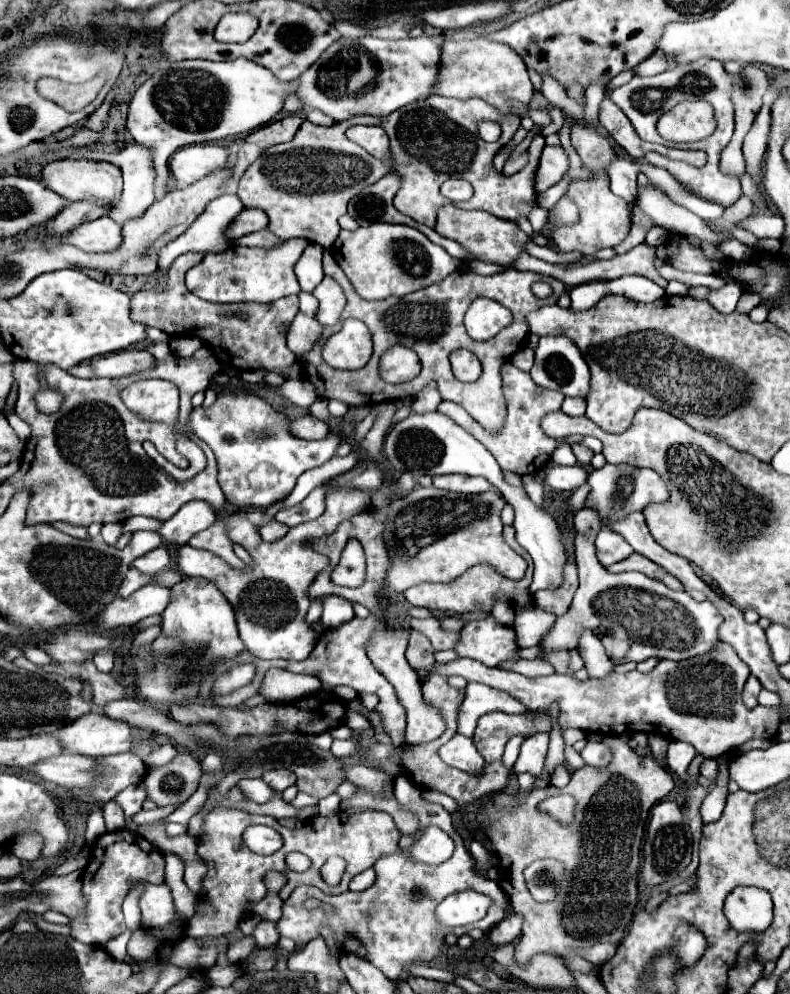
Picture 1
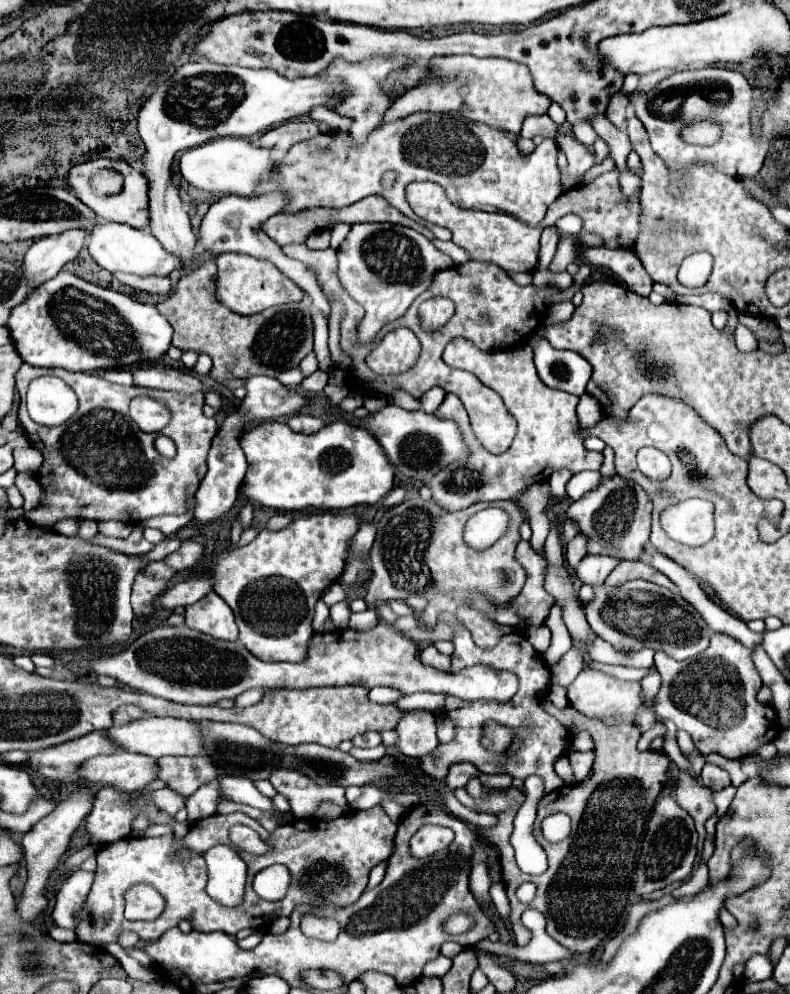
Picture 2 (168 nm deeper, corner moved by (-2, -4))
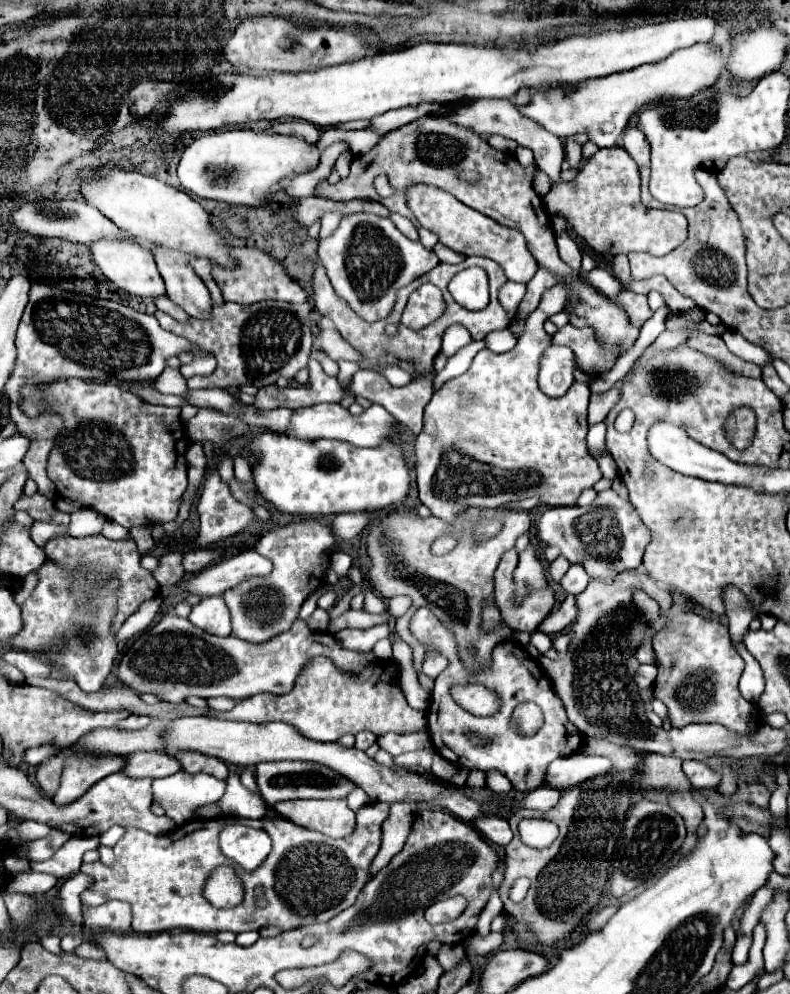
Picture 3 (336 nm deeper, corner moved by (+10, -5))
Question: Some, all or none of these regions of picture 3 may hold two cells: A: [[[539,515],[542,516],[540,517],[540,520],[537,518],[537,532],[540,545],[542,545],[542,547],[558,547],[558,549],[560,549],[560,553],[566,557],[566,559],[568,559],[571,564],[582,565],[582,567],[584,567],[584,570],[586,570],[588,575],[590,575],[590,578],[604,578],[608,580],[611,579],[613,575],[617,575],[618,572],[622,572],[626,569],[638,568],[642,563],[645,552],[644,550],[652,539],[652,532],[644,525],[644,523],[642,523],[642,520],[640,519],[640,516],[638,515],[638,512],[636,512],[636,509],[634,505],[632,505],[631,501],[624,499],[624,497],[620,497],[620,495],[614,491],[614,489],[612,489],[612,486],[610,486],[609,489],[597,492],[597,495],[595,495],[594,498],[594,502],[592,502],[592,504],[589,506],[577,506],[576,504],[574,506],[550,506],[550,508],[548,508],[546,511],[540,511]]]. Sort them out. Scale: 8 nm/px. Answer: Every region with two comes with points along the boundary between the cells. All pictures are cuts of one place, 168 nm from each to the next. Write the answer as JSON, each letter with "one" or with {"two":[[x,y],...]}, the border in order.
{"A":"one"}

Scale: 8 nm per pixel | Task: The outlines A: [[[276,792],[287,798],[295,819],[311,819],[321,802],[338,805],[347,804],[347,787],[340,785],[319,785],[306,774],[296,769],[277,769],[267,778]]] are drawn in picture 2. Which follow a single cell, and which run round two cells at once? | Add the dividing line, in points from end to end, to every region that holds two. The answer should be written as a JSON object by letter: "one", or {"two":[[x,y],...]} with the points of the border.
{"A":"one"}

